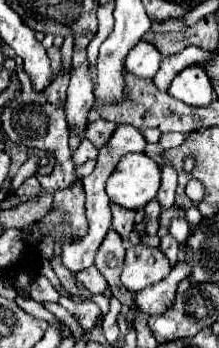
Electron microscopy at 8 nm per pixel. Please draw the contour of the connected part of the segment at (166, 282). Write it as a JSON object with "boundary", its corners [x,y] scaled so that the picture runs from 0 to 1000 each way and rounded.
{"boundary":[[[817,750],[744,807],[626,842],[626,882],[680,905],[753,899],[753,888],[790,876],[790,853],[808,848],[817,813],[854,796],[863,796],[863,750]]]}

